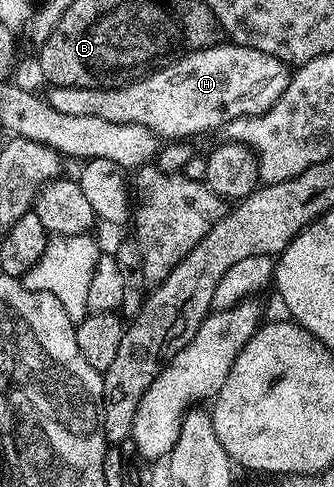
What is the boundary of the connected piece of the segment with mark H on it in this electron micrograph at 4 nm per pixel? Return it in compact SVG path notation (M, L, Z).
M232 42L188 52L169 63L133 84L108 88L50 87L45 99L63 114L143 125L162 139L185 140L237 118L265 113L282 96L290 78L288 67L273 55Z

